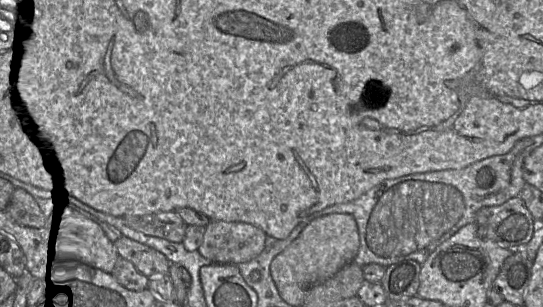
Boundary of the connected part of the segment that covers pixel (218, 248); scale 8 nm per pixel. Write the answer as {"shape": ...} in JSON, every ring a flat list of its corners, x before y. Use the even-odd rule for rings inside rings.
{"shape":[[210,220,198,252,216,264,241,264,258,256,267,235,250,223]]}

